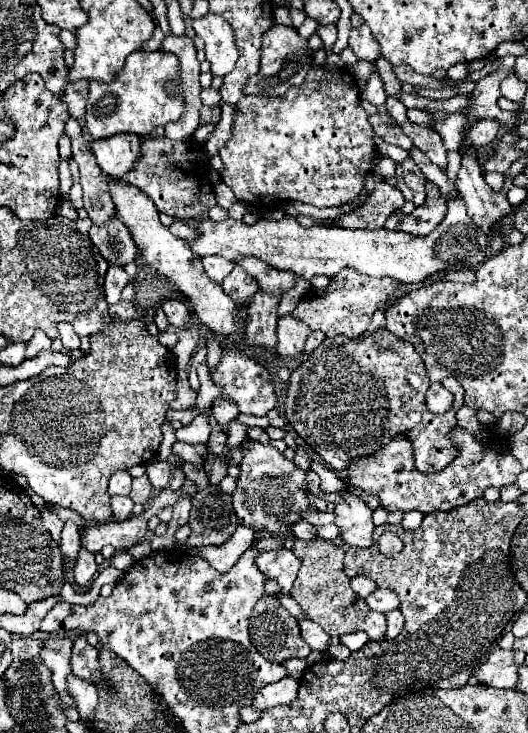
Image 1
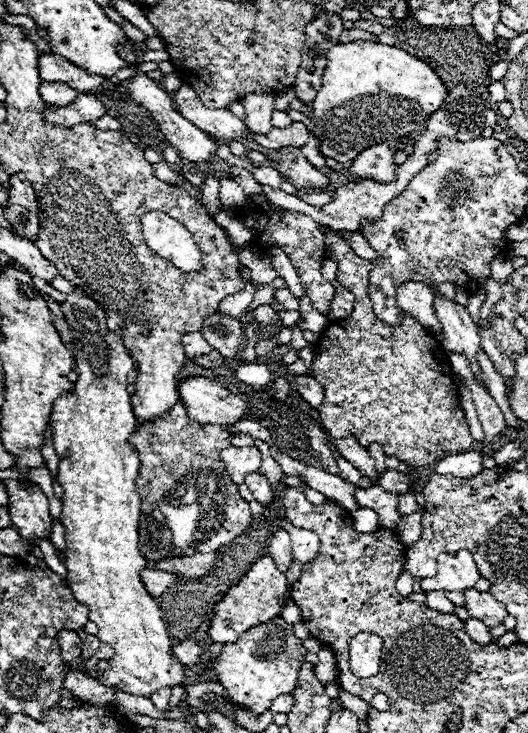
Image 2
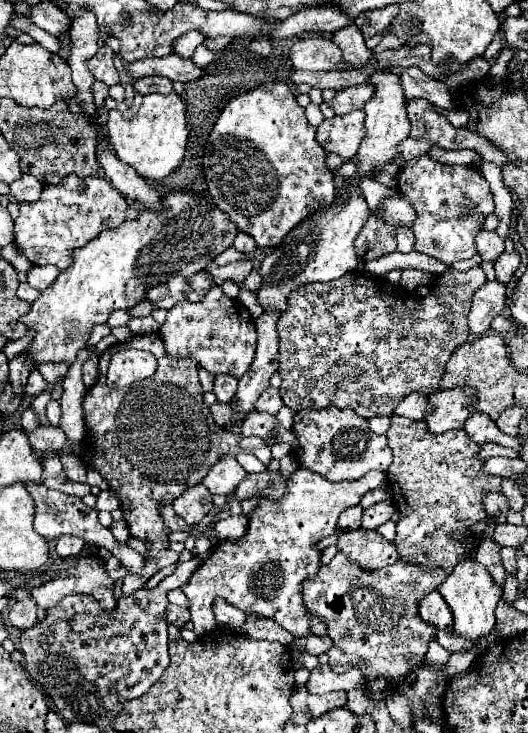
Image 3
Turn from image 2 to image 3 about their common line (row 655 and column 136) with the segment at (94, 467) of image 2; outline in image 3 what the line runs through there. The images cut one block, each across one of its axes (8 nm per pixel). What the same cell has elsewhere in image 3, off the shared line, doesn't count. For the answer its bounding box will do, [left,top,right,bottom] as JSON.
[106,92,190,180]

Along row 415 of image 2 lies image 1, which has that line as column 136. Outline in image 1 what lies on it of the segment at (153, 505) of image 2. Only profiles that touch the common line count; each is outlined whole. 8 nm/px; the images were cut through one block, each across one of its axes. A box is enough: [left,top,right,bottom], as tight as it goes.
[122,138,216,220]

